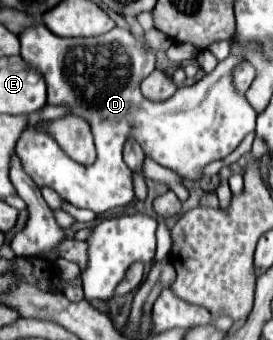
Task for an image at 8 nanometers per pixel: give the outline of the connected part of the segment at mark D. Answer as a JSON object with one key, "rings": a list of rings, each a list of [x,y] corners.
{"rings":[[[36,22],[20,32],[20,56],[36,68],[48,86],[48,104],[52,106],[66,106],[72,116],[82,116],[94,134],[96,144],[96,162],[92,166],[80,166],[72,158],[68,158],[62,148],[44,132],[38,132],[36,128],[28,128],[22,132],[20,140],[16,142],[16,154],[20,156],[22,168],[26,174],[32,176],[32,180],[38,186],[48,186],[60,194],[62,200],[74,204],[76,208],[88,208],[96,214],[102,214],[112,208],[128,206],[134,200],[134,176],[130,168],[122,160],[122,150],[128,138],[134,138],[138,142],[146,156],[150,156],[154,162],[158,162],[164,168],[174,170],[184,180],[198,180],[202,178],[202,168],[212,160],[222,160],[228,154],[232,154],[240,142],[246,138],[246,134],[254,132],[256,124],[256,112],[248,102],[238,96],[236,88],[232,86],[232,68],[240,64],[242,60],[236,56],[228,56],[224,62],[220,62],[210,74],[206,74],[200,82],[194,86],[178,88],[178,92],[166,100],[166,102],[150,102],[140,92],[142,82],[142,66],[156,64],[156,56],[152,50],[146,50],[144,42],[140,42],[130,30],[126,28],[112,28],[110,32],[96,36],[96,38],[60,38],[52,34],[42,22]]]}

